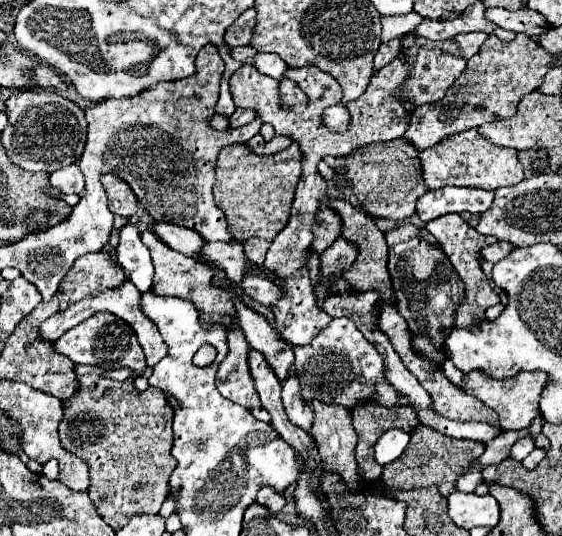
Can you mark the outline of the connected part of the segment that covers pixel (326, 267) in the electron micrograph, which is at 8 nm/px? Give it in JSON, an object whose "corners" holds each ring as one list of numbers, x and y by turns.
{"corners":[[338,236,336,242,324,252,320,254,320,260,322,260,322,284,316,286,316,296,318,298,326,298,328,296,328,290,326,290,326,282,328,278,332,276,340,276,342,270,348,270,348,266,352,266,352,262,356,260,358,256,358,248,354,242,348,242,344,236]]}

